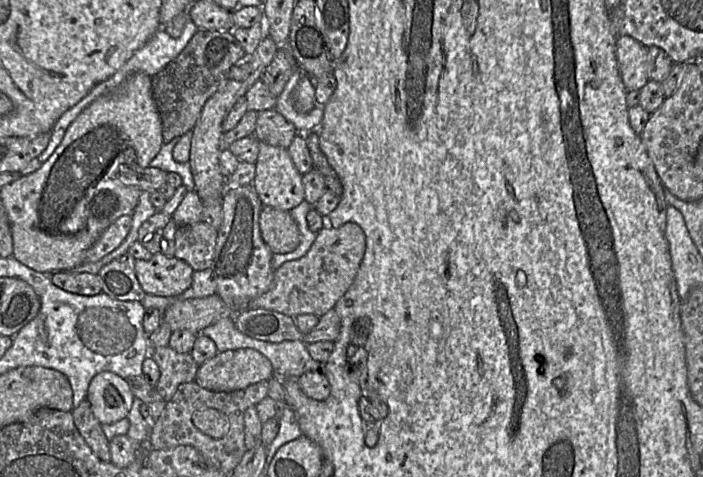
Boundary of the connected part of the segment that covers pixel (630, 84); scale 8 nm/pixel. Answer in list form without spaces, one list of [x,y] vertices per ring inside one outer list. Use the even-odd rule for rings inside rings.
[[[617,35],[615,50],[626,93],[631,90],[641,90],[650,80],[648,48],[631,36]]]

